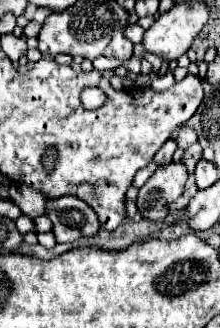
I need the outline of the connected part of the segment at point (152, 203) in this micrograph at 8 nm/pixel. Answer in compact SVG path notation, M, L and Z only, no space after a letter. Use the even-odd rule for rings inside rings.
M184 163L160 165L156 173L138 191L138 211L150 221L162 221L170 205L184 193L188 171Z

